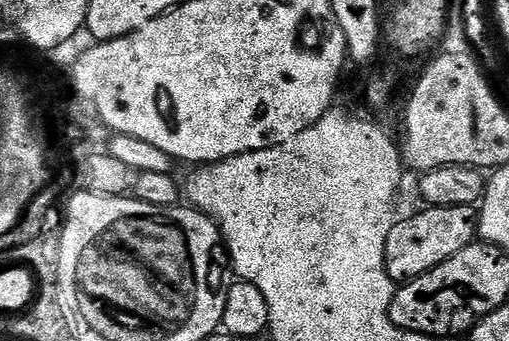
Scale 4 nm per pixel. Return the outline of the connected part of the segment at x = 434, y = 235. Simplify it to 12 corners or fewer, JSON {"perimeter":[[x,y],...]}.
{"perimeter":[[476,206],[394,223],[385,271],[404,285],[478,238]]}

